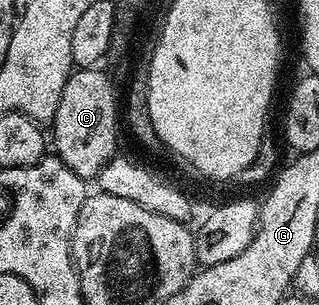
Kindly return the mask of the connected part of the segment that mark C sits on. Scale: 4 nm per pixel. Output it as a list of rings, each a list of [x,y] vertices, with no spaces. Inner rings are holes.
[[[99,67],[76,68],[62,86],[62,98],[58,98],[58,110],[50,121],[50,144],[78,178],[95,181],[96,175],[117,155],[116,148],[116,88]]]

